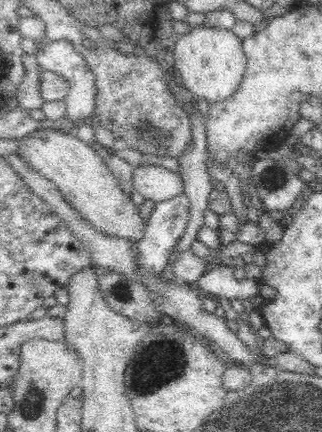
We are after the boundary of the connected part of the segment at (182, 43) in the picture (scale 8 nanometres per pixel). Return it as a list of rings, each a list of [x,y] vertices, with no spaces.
[[[198,19],[191,21],[191,30],[176,40],[174,46],[174,68],[181,73],[181,84],[192,98],[203,98],[212,103],[231,96],[246,71],[243,41],[231,29],[205,25]]]

